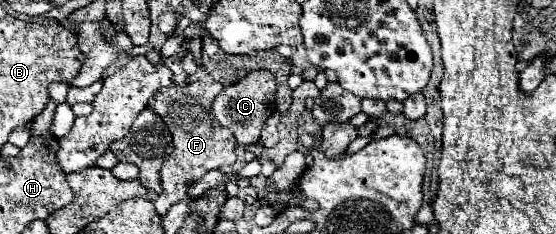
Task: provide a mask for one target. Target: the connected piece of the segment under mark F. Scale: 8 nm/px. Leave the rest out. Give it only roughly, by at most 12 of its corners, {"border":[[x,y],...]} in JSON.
{"border":[[201,66],[149,102],[175,150],[161,168],[159,216],[193,182],[235,162],[235,136],[213,118],[223,90]]}

